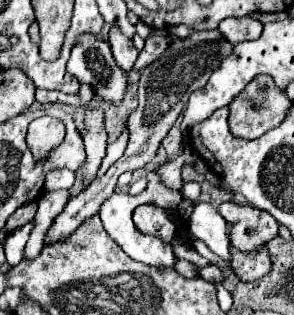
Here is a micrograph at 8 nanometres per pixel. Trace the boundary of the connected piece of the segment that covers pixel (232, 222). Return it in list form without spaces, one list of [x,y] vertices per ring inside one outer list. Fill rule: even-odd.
[[[224,202],[218,210],[230,226],[230,244],[244,254],[258,252],[278,234],[278,222],[268,212],[234,202]]]

